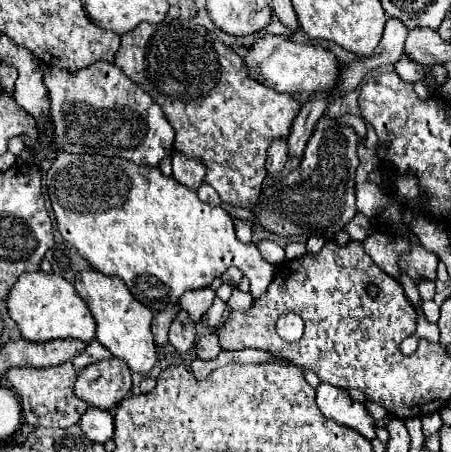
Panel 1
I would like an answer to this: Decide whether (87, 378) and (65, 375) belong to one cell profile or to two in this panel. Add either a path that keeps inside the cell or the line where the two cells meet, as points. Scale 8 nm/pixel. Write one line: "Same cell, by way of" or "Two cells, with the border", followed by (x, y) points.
Two cells, with the border (78, 371), (76, 382), (74, 385), (74, 393), (77, 395), (77, 398), (80, 398), (81, 400), (83, 400), (83, 402), (87, 402), (88, 407)

